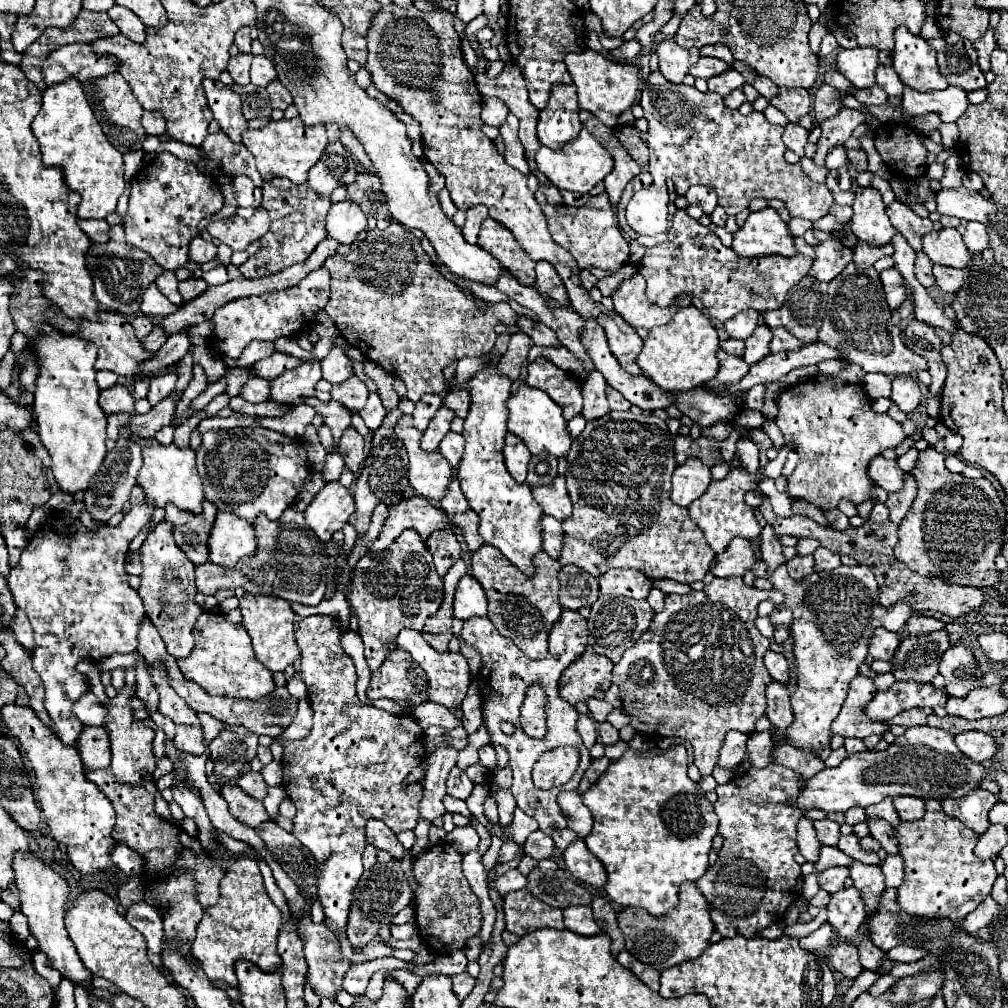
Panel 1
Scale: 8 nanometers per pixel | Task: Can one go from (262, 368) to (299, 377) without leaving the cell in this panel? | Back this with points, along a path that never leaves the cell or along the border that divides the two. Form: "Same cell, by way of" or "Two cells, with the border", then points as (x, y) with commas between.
Two cells, with the border (270, 381), (278, 378), (278, 376), (281, 376), (285, 371), (297, 368), (303, 362)

